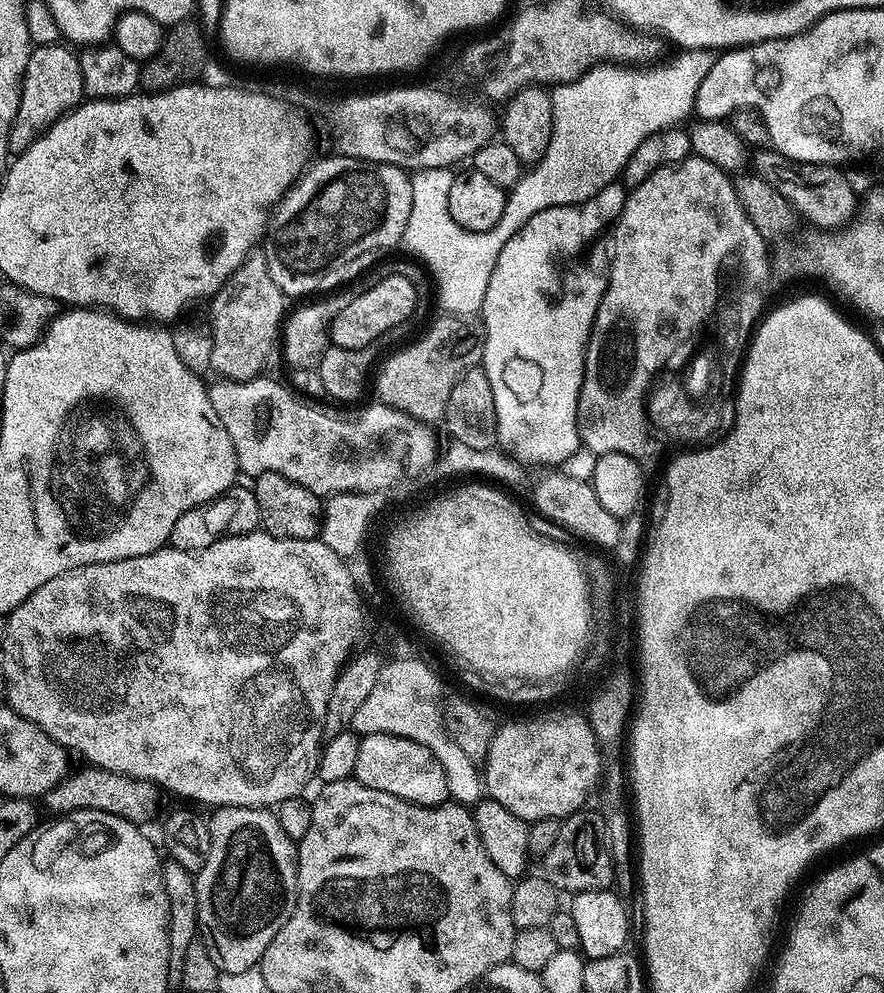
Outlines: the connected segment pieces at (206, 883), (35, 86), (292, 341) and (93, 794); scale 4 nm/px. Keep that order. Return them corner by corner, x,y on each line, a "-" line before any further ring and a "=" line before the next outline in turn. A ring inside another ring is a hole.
216,808
213,816
207,817
210,846
202,870
195,873
198,890
198,918
203,929
204,945
214,958
214,966
220,973
239,974
259,965
266,946
274,942
274,934
286,926
296,909
296,887
298,886
298,848
288,837
286,830
278,826
275,811
268,808
=
60,44
33,47
30,66
26,66
26,78
22,82
22,106
8,135
9,153
25,152
40,133
45,132
55,120
61,120
85,99
79,55
75,51
72,53
71,47
=
363,271
354,281
351,281
344,290
340,290
328,298
322,298
316,302
312,302
287,317
280,338
282,355
285,365
289,369
294,369
292,378
296,384
294,385
295,389
300,391
303,395
308,394
319,399
324,396
324,387
320,381
319,366
322,360
322,354
325,353
331,343
331,326
333,320
339,310
343,307
347,307
347,304
351,303
352,299
358,298
358,290
356,290
356,288
358,288
362,282
366,282
366,280
370,280
370,275
368,275
366,271
=
84,766
81,772
75,772
65,776
62,782
58,782
58,786
54,786
42,797
42,804
50,811
56,812
52,814
98,810
114,814
137,826
148,826
144,824
150,823
160,808
161,789
148,780
118,774
114,770
106,770
99,766

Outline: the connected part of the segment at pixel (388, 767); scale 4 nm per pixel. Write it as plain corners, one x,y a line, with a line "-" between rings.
394,734
360,736
358,762
354,770
356,771
354,778
362,782
362,786
370,786
374,790
386,790
386,794
394,794
411,804
436,808
440,804
449,803
450,800
446,774
438,758
434,758
429,748
410,738

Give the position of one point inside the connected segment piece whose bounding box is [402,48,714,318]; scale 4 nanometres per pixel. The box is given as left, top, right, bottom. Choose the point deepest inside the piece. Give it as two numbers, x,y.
598,120

